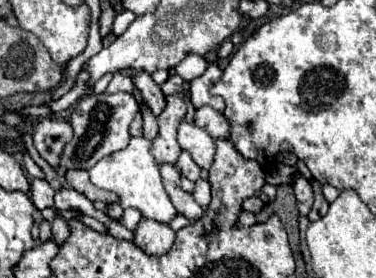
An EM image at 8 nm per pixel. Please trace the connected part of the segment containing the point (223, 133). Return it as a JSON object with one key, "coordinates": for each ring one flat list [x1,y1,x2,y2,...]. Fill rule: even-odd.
{"coordinates":[[204,105,200,109,194,111,194,123,202,129,208,131,210,137,218,139,218,137,228,137,228,121,224,119,224,115,220,111,214,111,212,107]]}

